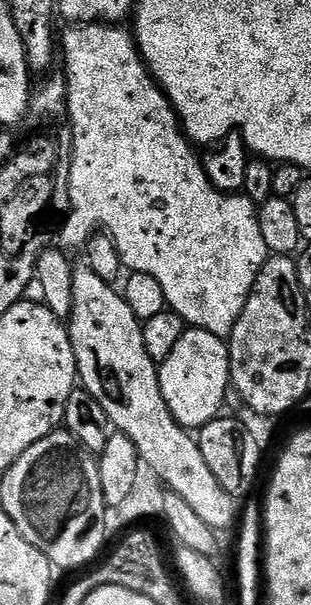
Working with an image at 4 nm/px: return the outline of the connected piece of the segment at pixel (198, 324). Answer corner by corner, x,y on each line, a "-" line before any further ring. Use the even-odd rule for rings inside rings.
78,23
76,25
66,26
66,31
59,35
59,47
65,50
65,68
63,68
63,74
65,76
65,84
67,85
67,101
69,102
69,124
73,126
73,160
71,161
71,173
69,174
69,209
64,216
63,222
59,227
59,235
61,231
60,246
65,249
69,247
77,247
77,249
84,248
88,243
89,238
102,231
106,235
110,235
115,241
115,245
119,249
119,257
121,258
122,268
128,269
130,272
138,271
139,273
147,273
151,277
155,277
155,281
159,281
159,285
163,285
163,293
165,294
165,302
168,310
173,311
179,317
183,317
183,321
190,328
198,331
206,331
212,335
218,335
221,339
228,340
229,335
235,329
235,321
239,321
239,313
243,313
243,305
247,305
247,297
251,293
251,289
255,285
255,277
259,277
259,269
263,269
263,265
268,261
270,252
267,249
267,245
263,242
263,233
259,233
259,221
257,220
257,208
258,204
253,203
243,193
235,195
223,195
220,191
216,191
211,185
211,181
207,177
205,172
205,164
196,155
194,144
190,143
185,137
185,132
181,130
179,126
179,120
176,111
173,110
169,99
165,95
165,92
161,90
157,85
156,79
149,73
149,68
146,67
145,62
141,60
141,53
137,49
137,40
128,30
124,31
124,26
114,25
111,23

